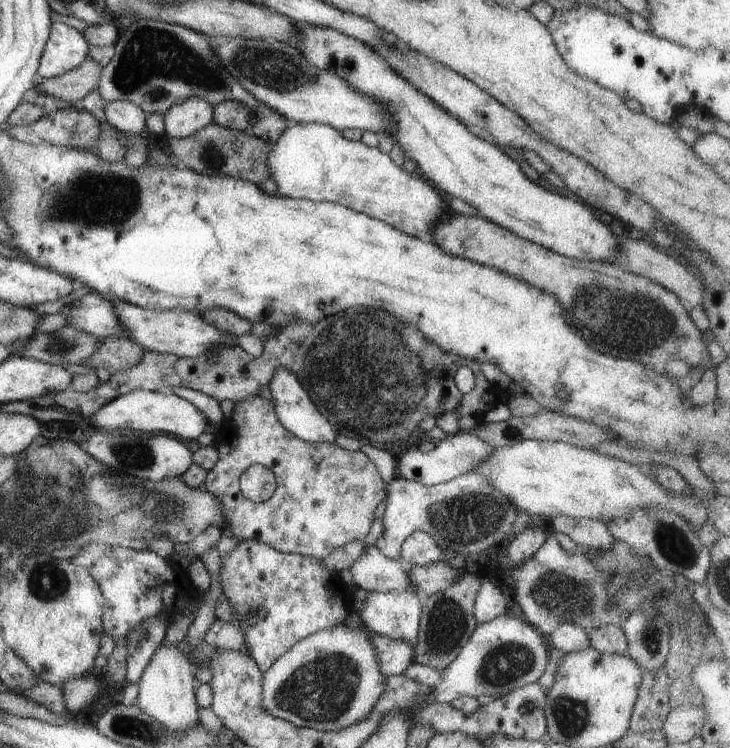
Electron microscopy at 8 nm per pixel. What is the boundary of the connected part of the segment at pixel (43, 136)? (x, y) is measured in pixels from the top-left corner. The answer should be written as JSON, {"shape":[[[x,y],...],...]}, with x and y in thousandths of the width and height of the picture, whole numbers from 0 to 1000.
{"shape":[[[96,142],[38,167],[7,168],[5,175],[33,191],[63,190],[123,201],[134,186],[137,171],[127,154]]]}

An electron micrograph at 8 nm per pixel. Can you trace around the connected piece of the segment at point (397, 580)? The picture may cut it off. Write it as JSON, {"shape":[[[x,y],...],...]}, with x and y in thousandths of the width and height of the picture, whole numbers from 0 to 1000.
{"shape":[[[499,726],[496,742],[478,761],[490,787],[507,790],[568,790],[558,766],[542,749],[530,746],[512,729]]]}

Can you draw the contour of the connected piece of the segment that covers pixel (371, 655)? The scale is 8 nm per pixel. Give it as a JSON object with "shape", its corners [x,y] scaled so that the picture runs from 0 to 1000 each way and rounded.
{"shape":[[[495,829],[485,838],[466,834],[411,856],[359,901],[356,945],[371,957],[397,965],[401,971],[436,977],[463,977],[497,963],[527,922],[529,906],[519,896],[514,865],[505,858],[505,850],[507,845]]]}

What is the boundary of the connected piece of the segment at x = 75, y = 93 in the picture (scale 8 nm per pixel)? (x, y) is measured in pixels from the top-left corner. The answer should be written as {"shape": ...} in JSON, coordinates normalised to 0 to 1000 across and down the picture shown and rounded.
{"shape":[[[121,76],[114,86],[84,102],[59,106],[52,116],[64,128],[97,138],[100,134],[115,132],[133,120],[140,96],[140,86]]]}

